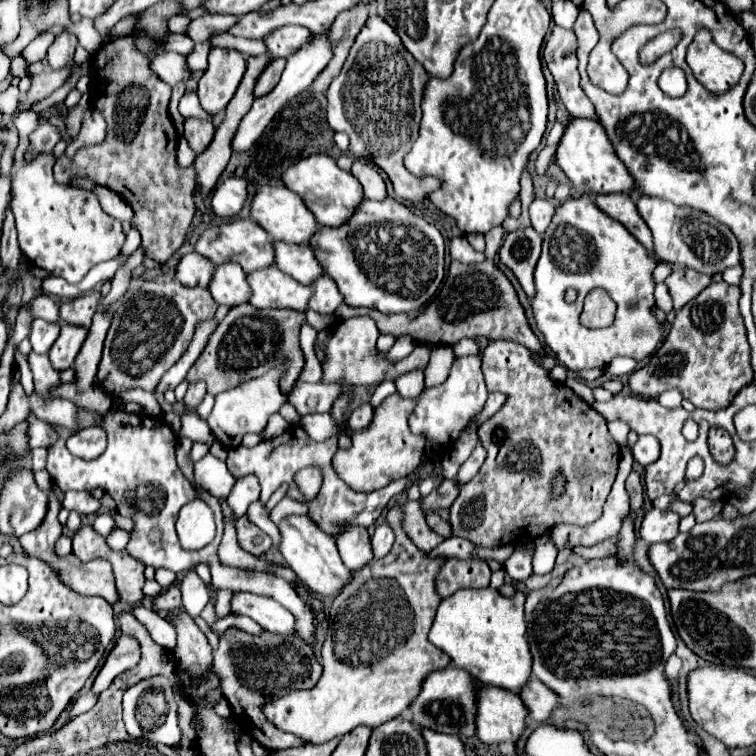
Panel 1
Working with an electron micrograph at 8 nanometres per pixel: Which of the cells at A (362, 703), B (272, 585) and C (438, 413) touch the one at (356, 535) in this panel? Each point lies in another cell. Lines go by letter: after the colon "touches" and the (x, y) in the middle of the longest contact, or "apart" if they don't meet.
A: touches (362, 566)
B: apart
C: apart

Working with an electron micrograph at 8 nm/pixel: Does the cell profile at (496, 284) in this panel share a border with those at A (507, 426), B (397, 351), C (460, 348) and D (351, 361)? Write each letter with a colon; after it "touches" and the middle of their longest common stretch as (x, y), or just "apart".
A: touches (512, 341)
B: touches (408, 337)
C: touches (463, 338)
D: touches (363, 315)

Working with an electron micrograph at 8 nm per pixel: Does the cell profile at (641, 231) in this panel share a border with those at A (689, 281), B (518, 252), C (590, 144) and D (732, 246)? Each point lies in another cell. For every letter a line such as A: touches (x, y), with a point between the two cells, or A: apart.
A: apart
B: apart
C: touches (614, 192)
D: touches (646, 225)

